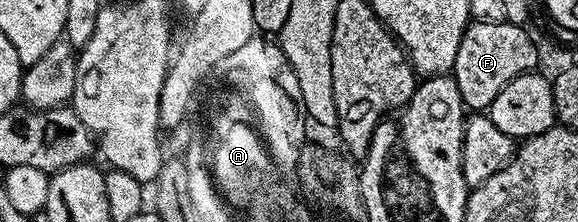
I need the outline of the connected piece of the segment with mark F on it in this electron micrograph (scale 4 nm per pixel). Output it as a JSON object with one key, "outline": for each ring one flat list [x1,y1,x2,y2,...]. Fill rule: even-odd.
{"outline":[[503,20,498,23,472,21,458,43,458,55,454,55,451,76,456,81,465,106,472,111,487,110,494,103,498,91,506,87,521,73,530,73,537,68,540,53,532,37,523,25]]}

